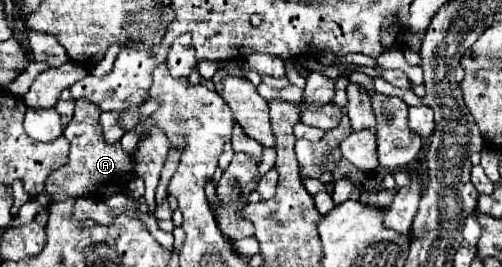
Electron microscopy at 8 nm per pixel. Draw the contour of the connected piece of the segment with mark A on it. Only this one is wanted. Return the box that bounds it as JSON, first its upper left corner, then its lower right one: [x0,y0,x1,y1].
[46,100,134,200]

